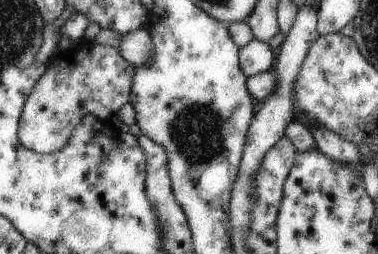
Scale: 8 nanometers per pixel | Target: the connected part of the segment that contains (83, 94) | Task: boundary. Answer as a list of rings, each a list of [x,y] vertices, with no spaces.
[[[80,41],[67,51],[53,55],[46,63],[46,72],[38,78],[22,106],[17,124],[18,141],[36,153],[60,150],[84,114],[92,113],[105,120],[128,103],[130,80],[132,66],[118,56],[115,47]]]

